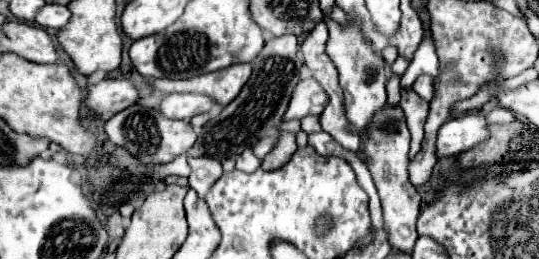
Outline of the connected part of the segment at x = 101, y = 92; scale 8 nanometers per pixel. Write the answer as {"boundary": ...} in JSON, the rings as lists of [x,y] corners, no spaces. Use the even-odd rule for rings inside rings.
{"boundary":[[[105,78],[93,86],[89,86],[87,94],[87,106],[95,110],[97,114],[107,112],[121,112],[129,106],[133,106],[139,98],[139,90],[133,86],[131,80],[111,80]]]}

